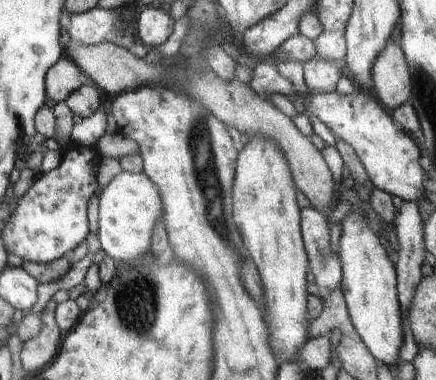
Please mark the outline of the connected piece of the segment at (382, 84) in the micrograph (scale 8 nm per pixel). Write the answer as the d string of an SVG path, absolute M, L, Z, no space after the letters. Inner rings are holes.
M390 37L386 48L375 59L371 69L373 88L377 97L387 109L397 109L410 99L413 92L413 78L405 51L398 41Z

